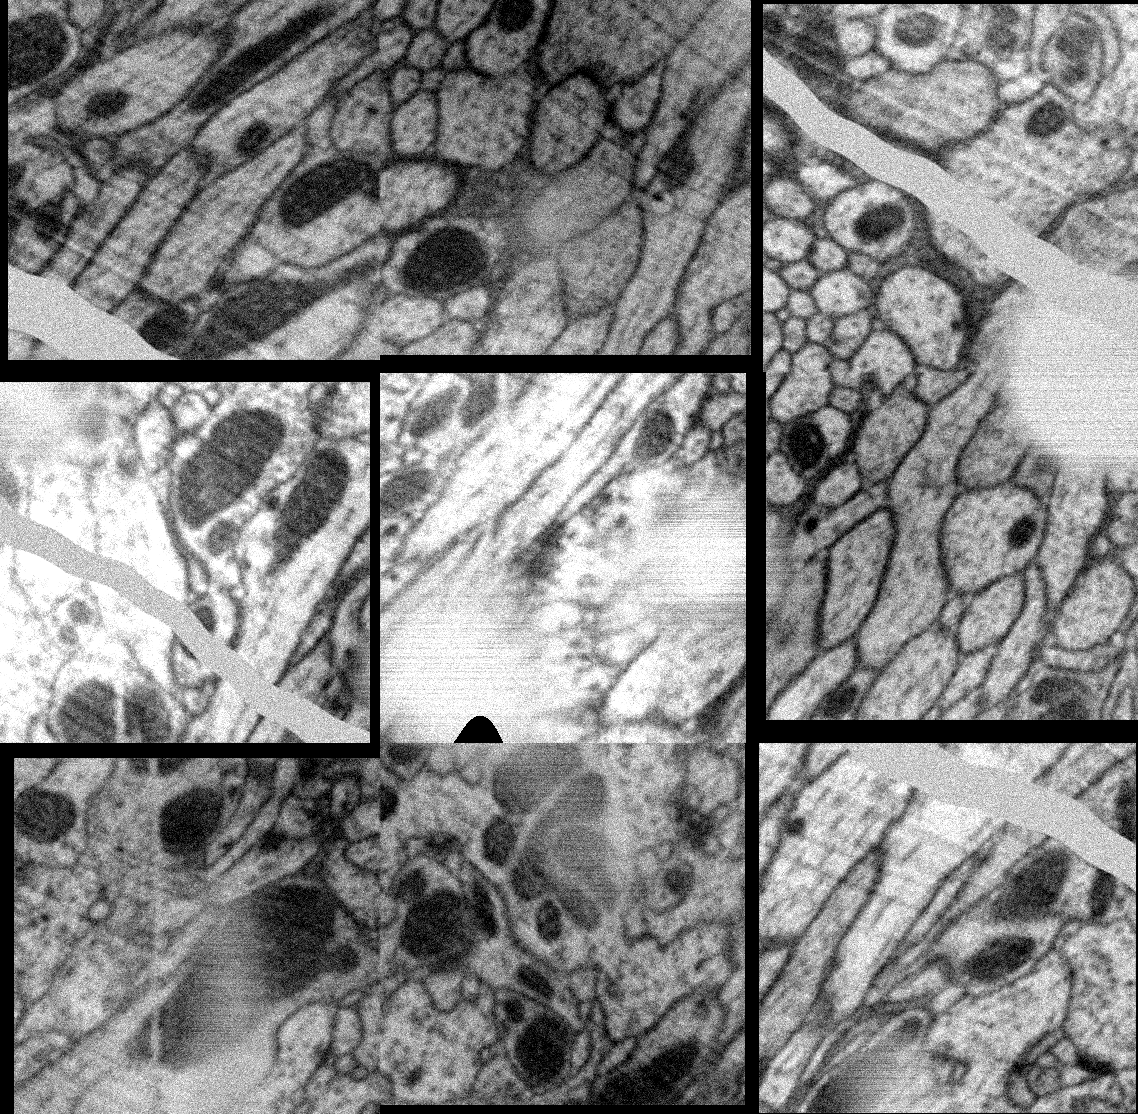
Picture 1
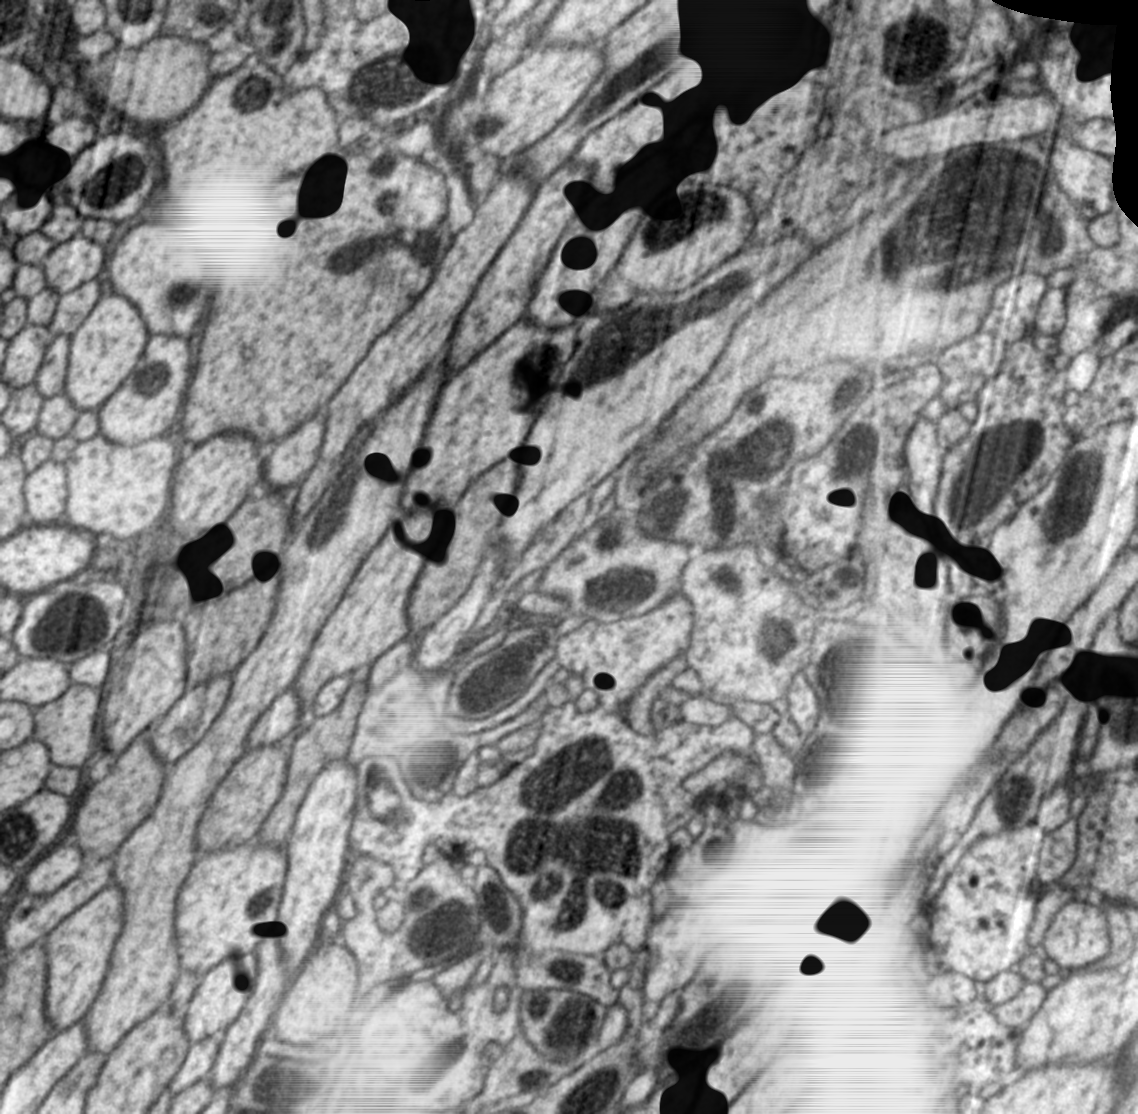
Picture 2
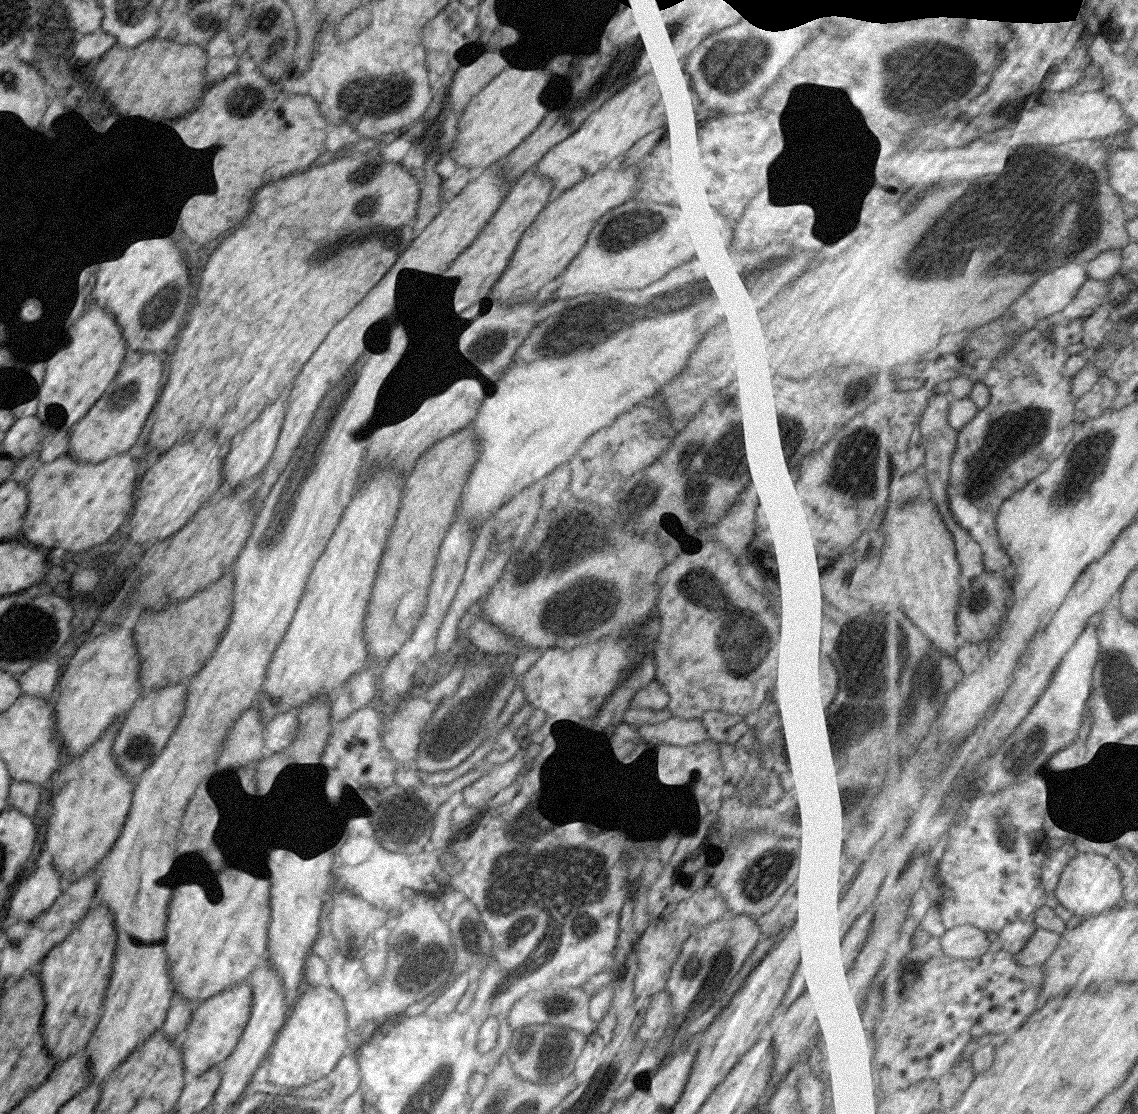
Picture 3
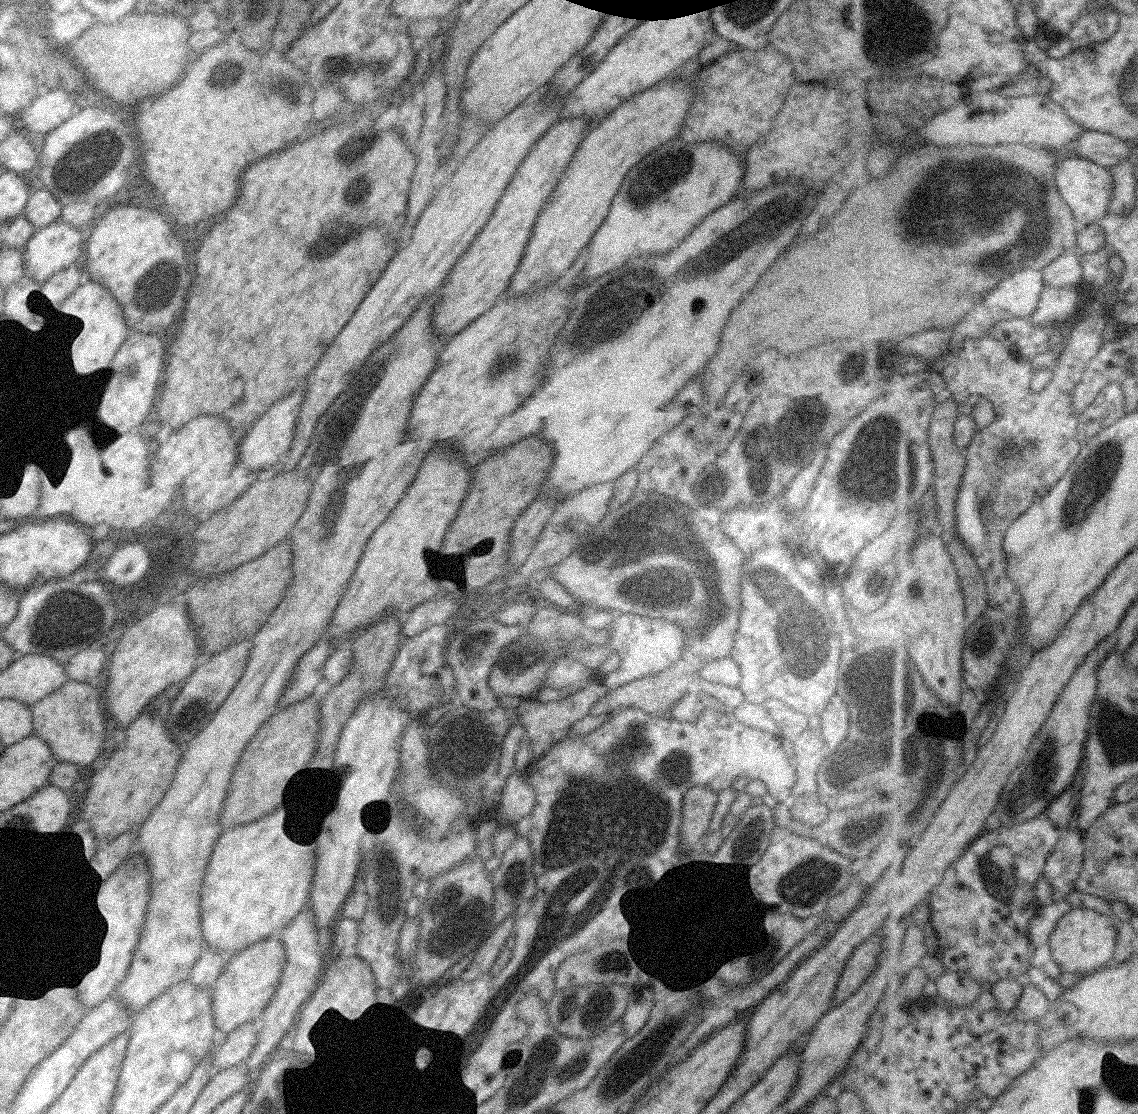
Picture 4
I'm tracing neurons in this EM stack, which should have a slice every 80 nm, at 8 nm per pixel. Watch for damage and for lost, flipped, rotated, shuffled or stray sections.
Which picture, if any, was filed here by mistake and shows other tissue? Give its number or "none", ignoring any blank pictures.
none

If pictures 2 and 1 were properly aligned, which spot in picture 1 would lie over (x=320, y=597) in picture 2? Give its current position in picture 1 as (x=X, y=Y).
(x=689, y=225)

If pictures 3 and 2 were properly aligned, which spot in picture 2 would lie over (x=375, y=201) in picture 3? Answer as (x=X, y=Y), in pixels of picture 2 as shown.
(x=402, y=195)

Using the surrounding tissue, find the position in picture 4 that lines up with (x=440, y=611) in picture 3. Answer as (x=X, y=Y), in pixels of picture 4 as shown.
(x=512, y=568)

